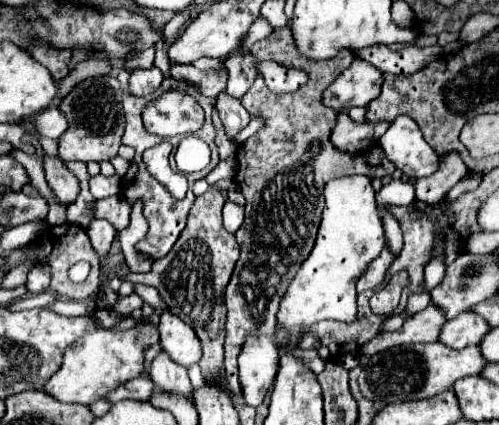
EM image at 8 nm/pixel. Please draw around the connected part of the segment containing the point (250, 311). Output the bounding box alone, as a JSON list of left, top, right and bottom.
[225,28,395,396]

